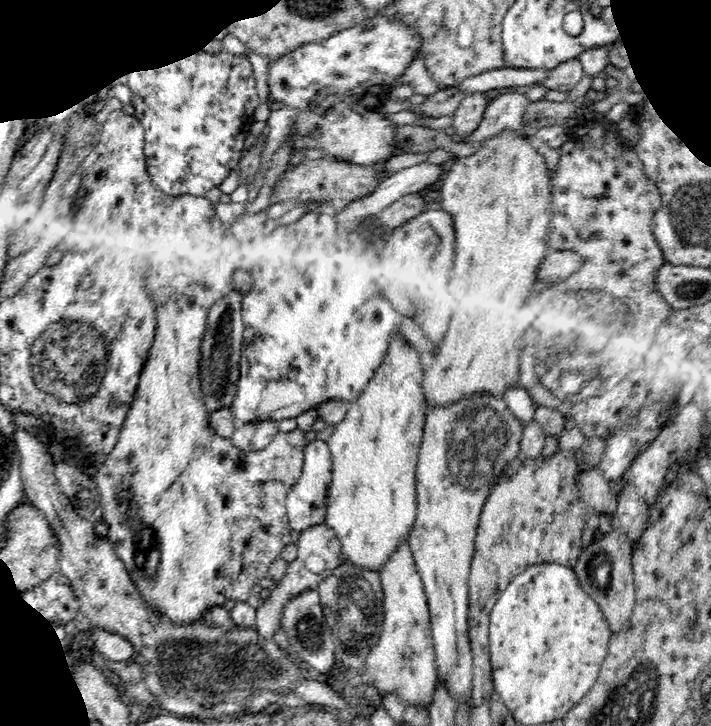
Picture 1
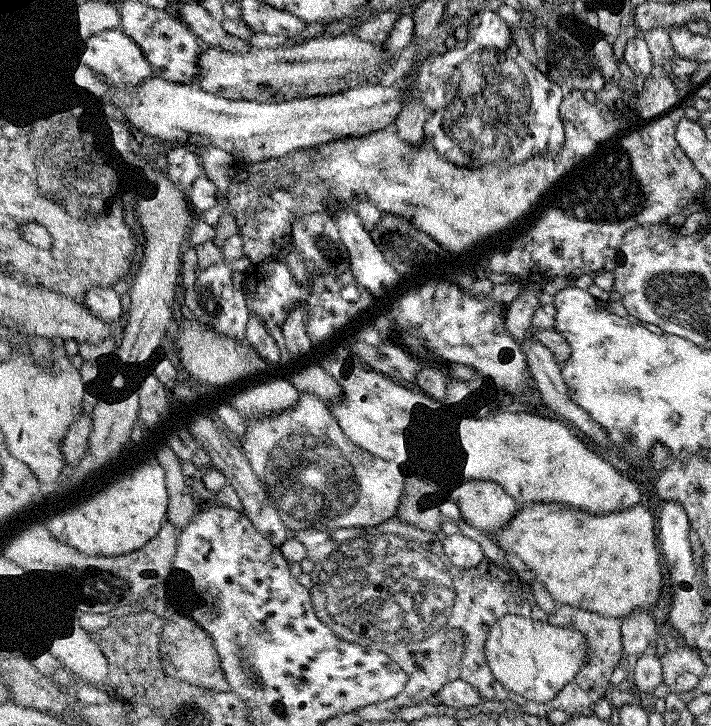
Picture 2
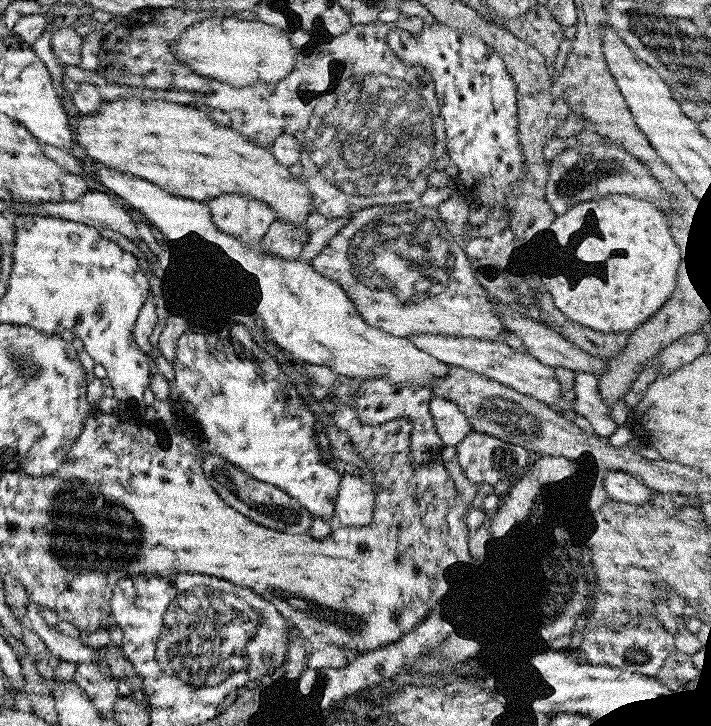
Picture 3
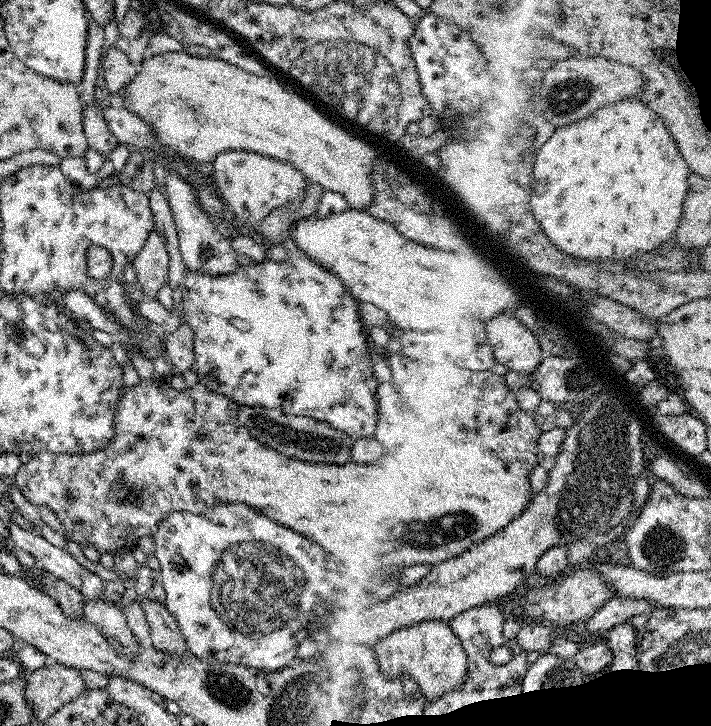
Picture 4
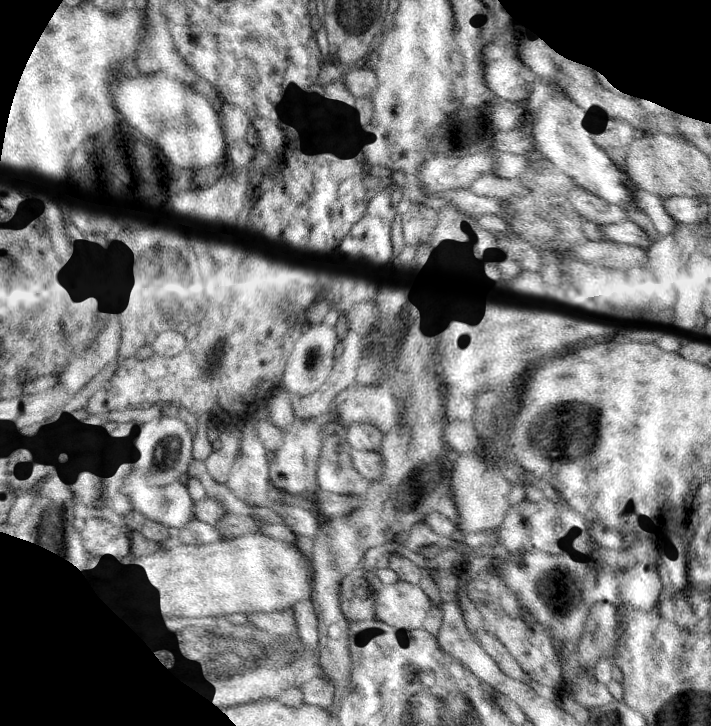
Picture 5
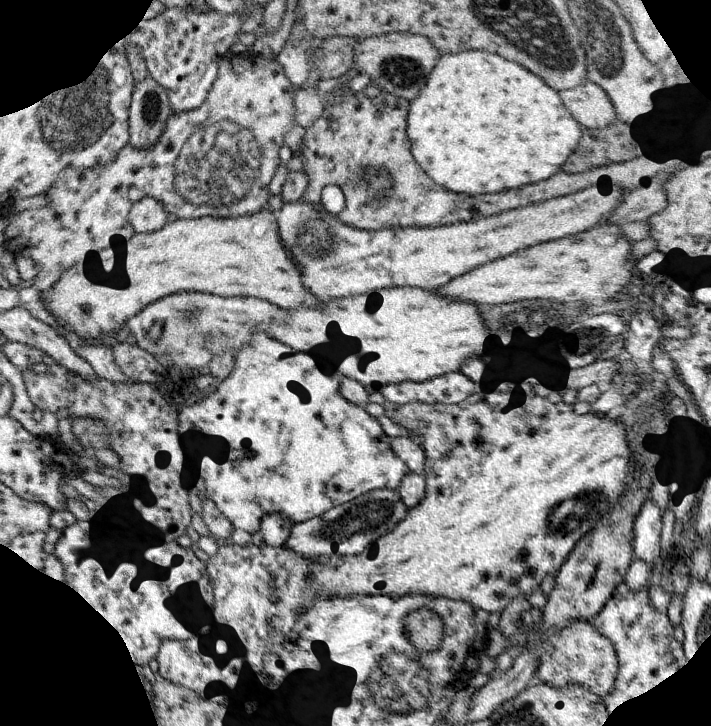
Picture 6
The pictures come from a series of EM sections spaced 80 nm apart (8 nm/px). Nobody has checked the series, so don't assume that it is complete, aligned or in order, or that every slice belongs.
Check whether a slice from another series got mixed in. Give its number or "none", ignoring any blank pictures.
5

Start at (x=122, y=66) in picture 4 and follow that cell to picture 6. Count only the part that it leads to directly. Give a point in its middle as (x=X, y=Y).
(x=17, y=325)

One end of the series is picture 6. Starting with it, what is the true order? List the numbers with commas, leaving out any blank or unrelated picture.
6, 1, 4, 3, 2

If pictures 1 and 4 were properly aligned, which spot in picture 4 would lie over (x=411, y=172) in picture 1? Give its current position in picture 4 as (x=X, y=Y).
(x=165, y=180)

